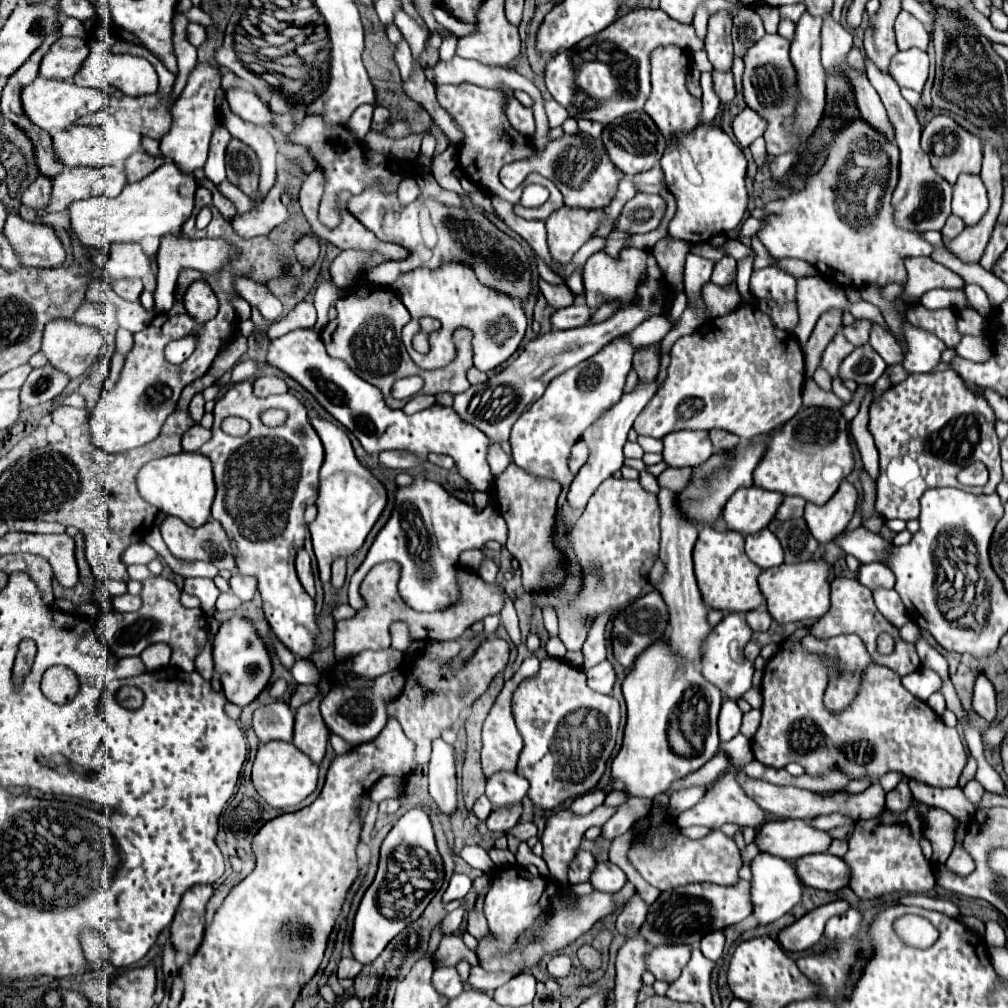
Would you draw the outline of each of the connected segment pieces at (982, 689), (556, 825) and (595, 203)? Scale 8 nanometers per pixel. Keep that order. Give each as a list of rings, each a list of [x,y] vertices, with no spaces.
[[[984,674],[978,676],[978,680],[976,680],[972,706],[976,712],[980,712],[980,716],[986,722],[992,722],[996,718],[996,692],[994,692],[992,682]]]
[[[598,806],[586,816],[574,816],[570,810],[558,810],[548,818],[544,834],[540,838],[544,846],[542,858],[548,864],[550,876],[554,882],[558,882],[558,886],[568,886],[566,870],[570,860],[574,858],[574,844],[580,844],[584,832],[590,826],[606,824],[608,818],[614,816],[614,812],[616,808],[612,806]]]
[[[566,134],[558,140],[552,140],[544,150],[538,150],[534,154],[534,158],[506,164],[500,170],[500,182],[512,190],[530,172],[540,172],[542,176],[550,178],[562,192],[564,204],[570,208],[586,208],[586,210],[606,208],[618,190],[616,166],[610,162],[602,142],[594,140],[590,136],[568,136]]]

